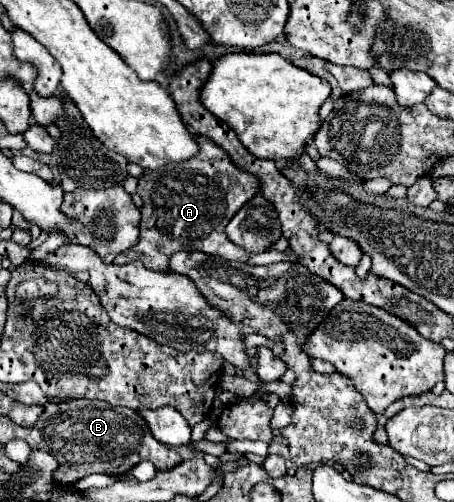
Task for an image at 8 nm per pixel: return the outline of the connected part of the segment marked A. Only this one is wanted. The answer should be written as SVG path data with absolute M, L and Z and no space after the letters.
M196 136L198 154L190 160L162 166L160 170L144 170L138 178L138 194L142 198L140 242L132 250L124 250L114 258L114 264L140 260L148 270L168 270L168 258L180 250L204 250L210 256L226 260L248 260L248 252L228 240L224 228L230 218L258 194L258 180L244 170L238 170L228 154L206 136Z

